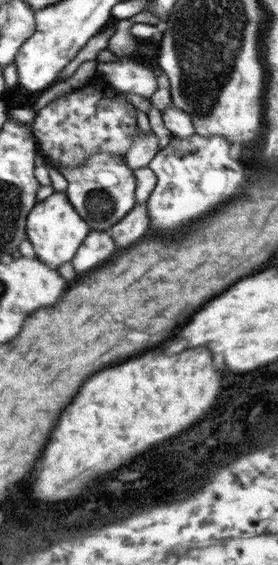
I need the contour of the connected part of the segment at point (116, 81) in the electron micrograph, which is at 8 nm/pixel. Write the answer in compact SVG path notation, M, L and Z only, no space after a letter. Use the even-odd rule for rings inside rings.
M142 59L98 62L97 65L95 76L118 89L118 92L140 94L149 99L158 90L158 77Z

